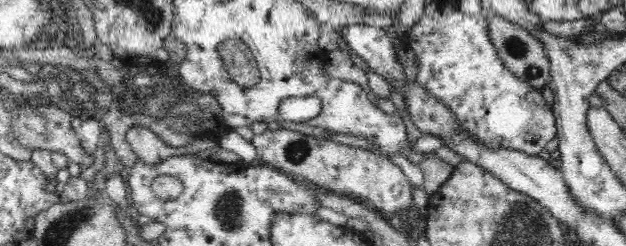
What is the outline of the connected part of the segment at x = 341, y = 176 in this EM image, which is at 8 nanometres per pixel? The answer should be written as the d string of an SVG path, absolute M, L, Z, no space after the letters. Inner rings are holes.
M285 128L274 131L267 129L261 134L255 134L251 143L256 148L260 163L304 179L325 191L330 190L342 196L357 195L367 205L389 216L395 215L400 209L409 213L418 211L413 203L414 186L399 166L377 152L322 137L318 139Z

